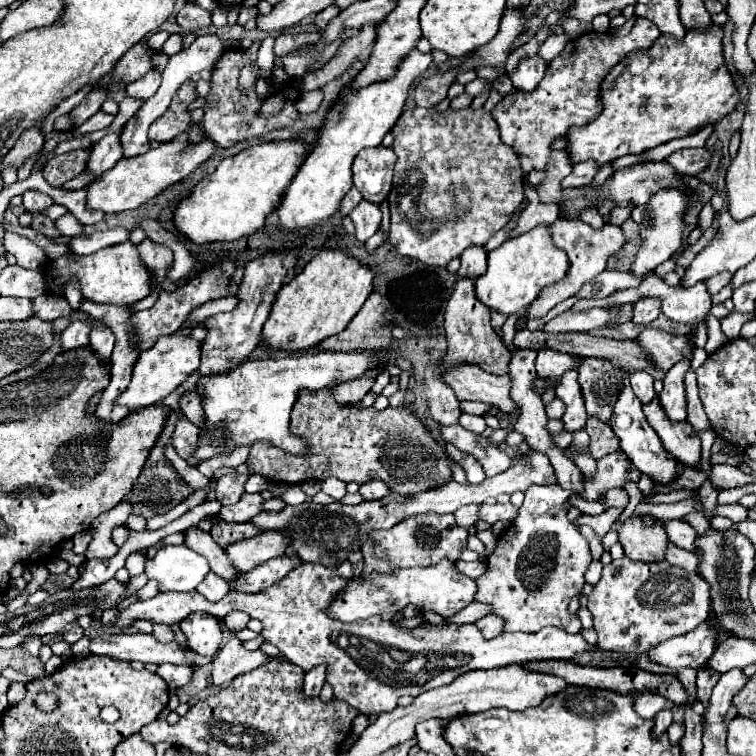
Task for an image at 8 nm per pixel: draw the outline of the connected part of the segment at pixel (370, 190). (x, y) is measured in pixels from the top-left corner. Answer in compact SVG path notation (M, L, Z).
M385 146L365 148L353 162L353 184L361 196L373 204L381 204L391 190L395 152Z

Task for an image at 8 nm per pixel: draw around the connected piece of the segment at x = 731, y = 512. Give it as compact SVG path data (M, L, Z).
M717 504L717 506L713 508L713 516L727 516L727 518L731 518L735 524L737 524L737 522L743 522L743 520L747 518L747 514L749 514L749 510L743 508L741 504Z

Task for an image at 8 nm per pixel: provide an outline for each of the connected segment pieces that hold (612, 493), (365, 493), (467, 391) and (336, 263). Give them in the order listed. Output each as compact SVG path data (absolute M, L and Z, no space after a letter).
M623 488L609 490L609 492L605 492L605 498L603 498L603 504L607 504L607 506L621 506L621 508L625 508L627 502L629 502L629 496L627 496L627 492Z
M369 480L369 482L361 484L359 492L361 492L361 496L363 496L365 500L377 500L377 498L385 496L385 494L389 492L389 488L387 488L385 482L381 482L381 480Z
M461 364L443 376L459 400L477 400L497 406L501 414L513 414L517 406L509 398L509 376L493 376L479 366Z
M323 250L299 276L277 292L271 316L263 326L261 342L271 350L309 350L325 338L345 330L371 292L373 272L367 266L357 264L357 260L349 258L341 250Z

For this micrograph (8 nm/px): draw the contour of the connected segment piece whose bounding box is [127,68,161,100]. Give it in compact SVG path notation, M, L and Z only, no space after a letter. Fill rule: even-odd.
M153 68L153 70L149 70L149 74L145 74L145 78L137 80L137 82L131 82L127 86L127 94L133 96L133 98L149 100L157 92L159 84L161 84L161 72Z

